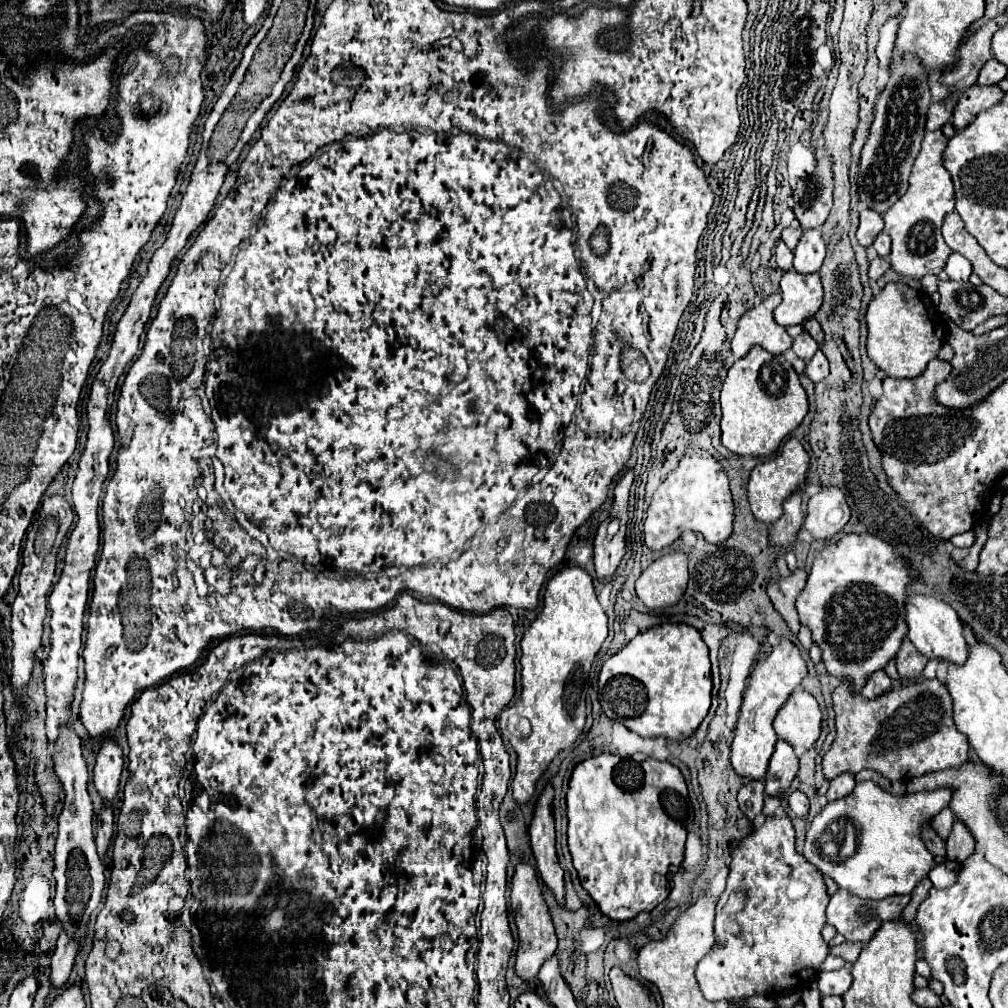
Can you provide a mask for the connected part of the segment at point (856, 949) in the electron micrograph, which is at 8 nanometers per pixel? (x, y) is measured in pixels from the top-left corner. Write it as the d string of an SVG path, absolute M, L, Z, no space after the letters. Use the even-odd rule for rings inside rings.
M842 943L838 947L830 947L830 953L842 957L848 963L854 963L858 959L858 955L860 955L862 949L864 949L862 943Z

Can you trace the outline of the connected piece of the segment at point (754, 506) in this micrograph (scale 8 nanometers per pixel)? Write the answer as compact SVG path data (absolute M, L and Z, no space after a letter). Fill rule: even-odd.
M792 437L784 443L782 451L776 457L758 463L752 469L752 475L750 475L750 481L748 481L748 499L750 499L750 509L752 509L752 513L758 521L770 525L782 515L782 501L806 481L808 459L810 457L804 451L802 443Z

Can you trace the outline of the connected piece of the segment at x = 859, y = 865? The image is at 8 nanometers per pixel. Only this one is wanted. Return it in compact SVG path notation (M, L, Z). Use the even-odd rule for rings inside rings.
M872 781L856 783L854 791L846 799L838 799L834 803L828 803L810 823L810 831L806 831L806 845L804 845L804 859L812 863L822 875L832 877L838 887L862 897L862 899L884 899L890 895L908 895L918 879L926 877L928 871L934 867L932 853L924 847L924 841L920 839L920 825L924 819L932 819L938 815L944 807L948 807L952 801L952 789L940 787L934 791L918 793L918 795L904 795L896 797L886 791L882 791ZM848 833L858 833L856 853L848 857Z

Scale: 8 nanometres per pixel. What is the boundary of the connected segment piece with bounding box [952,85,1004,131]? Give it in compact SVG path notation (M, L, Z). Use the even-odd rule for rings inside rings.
M974 85L974 87L962 91L962 95L958 99L958 105L954 109L954 119L952 119L954 129L956 131L966 129L978 113L994 107L996 103L1002 101L1002 97L1004 97L1004 93L996 85L994 87Z

